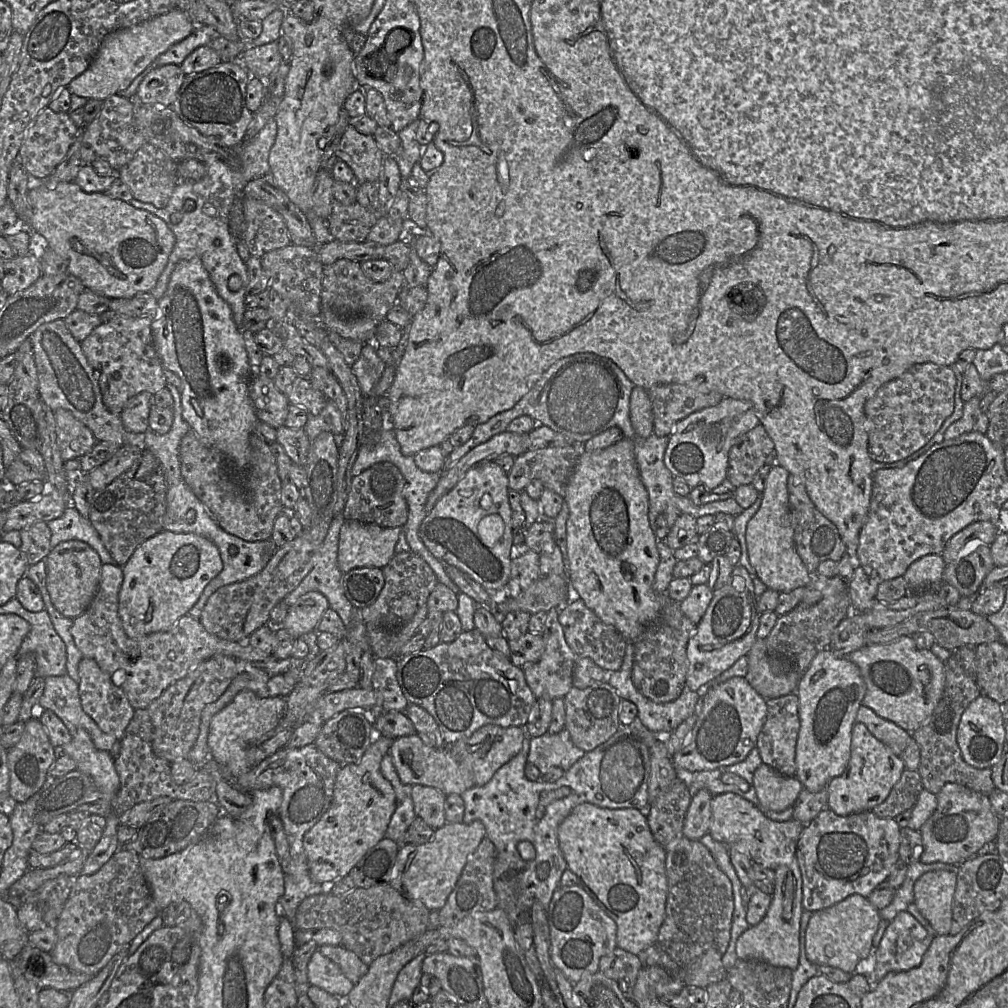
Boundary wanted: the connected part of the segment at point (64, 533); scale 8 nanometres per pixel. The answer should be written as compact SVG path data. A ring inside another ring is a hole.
M67 507L59 518L46 522L50 531L50 548L59 543L77 540L87 543L99 555L102 565L115 564L108 550L103 545L97 531L88 518L80 515L74 507Z

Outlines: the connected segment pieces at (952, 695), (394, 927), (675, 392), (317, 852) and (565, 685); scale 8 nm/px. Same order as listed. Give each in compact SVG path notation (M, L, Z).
M956 650L952 651L944 663L945 684L942 696L930 718L912 733L912 738L920 747L917 772L921 776L923 787L931 793L939 793L946 783L956 783L989 796L996 788L992 781L991 768L979 769L966 763L956 738L962 714L968 705L980 696L980 690L974 675L968 674L964 669Z
M390 884L355 888L348 894L335 896L323 892L305 898L293 920L295 929L333 929L342 936L343 946L354 952L368 966L379 956L389 954L428 929L429 913L420 902L405 898Z
M703 377L687 384L657 384L647 389L653 412L653 433L670 436L677 422L707 407L716 406L724 396L707 387Z
M377 735L358 762L340 767L330 808L303 837L311 878L323 887L348 876L366 852L386 837L396 808L396 797L380 766L393 740Z
M552 608L547 612L542 631L545 649L540 659L536 662L526 663L521 667L525 680L536 699L563 698L573 685L575 654L565 640L563 628L558 620L558 612L558 608Z

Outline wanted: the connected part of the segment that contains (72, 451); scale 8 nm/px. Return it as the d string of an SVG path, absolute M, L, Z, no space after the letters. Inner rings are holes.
M65 409L53 411L56 422L57 444L63 462L81 458L96 443L92 431Z

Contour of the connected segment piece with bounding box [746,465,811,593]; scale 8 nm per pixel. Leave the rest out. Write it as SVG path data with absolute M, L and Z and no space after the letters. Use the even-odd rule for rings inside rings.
M780 465L771 467L761 493L761 505L749 520L746 529L746 545L750 564L766 587L779 593L806 587L811 580L811 574L807 571L794 544L787 489L789 474Z

